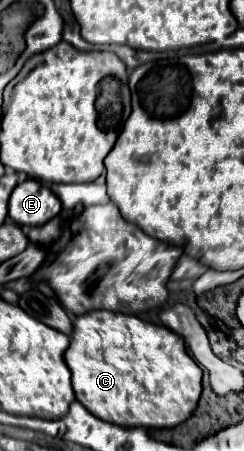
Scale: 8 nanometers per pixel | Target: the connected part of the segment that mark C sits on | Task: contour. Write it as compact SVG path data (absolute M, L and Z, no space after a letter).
M101 309L73 317L73 335L65 351L65 363L71 369L75 399L95 417L123 427L175 427L191 415L201 395L201 367L187 353L185 341L171 329L141 321L135 315Z

